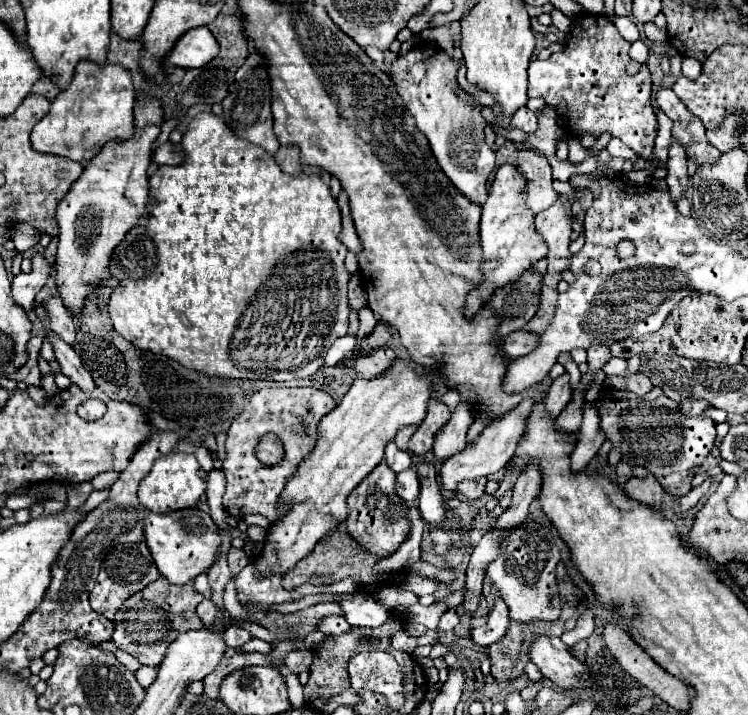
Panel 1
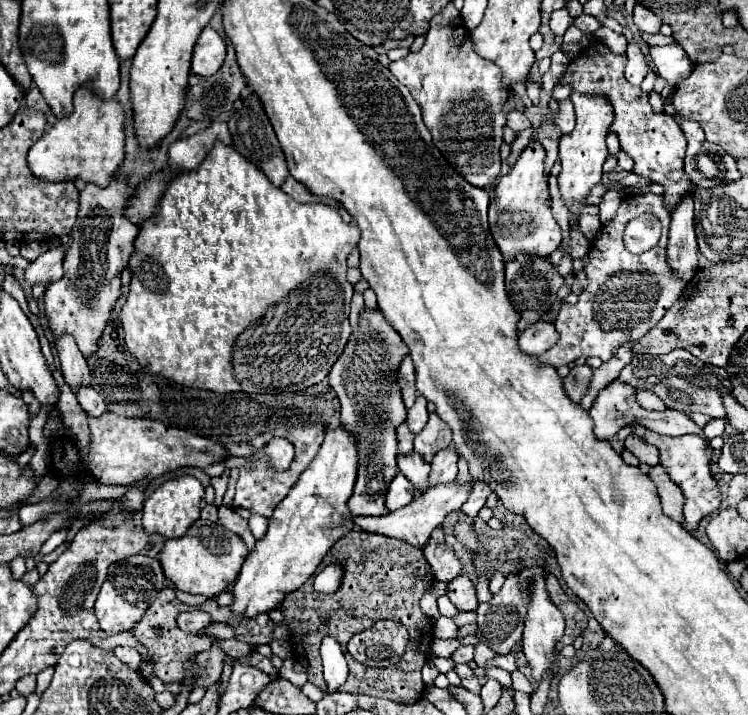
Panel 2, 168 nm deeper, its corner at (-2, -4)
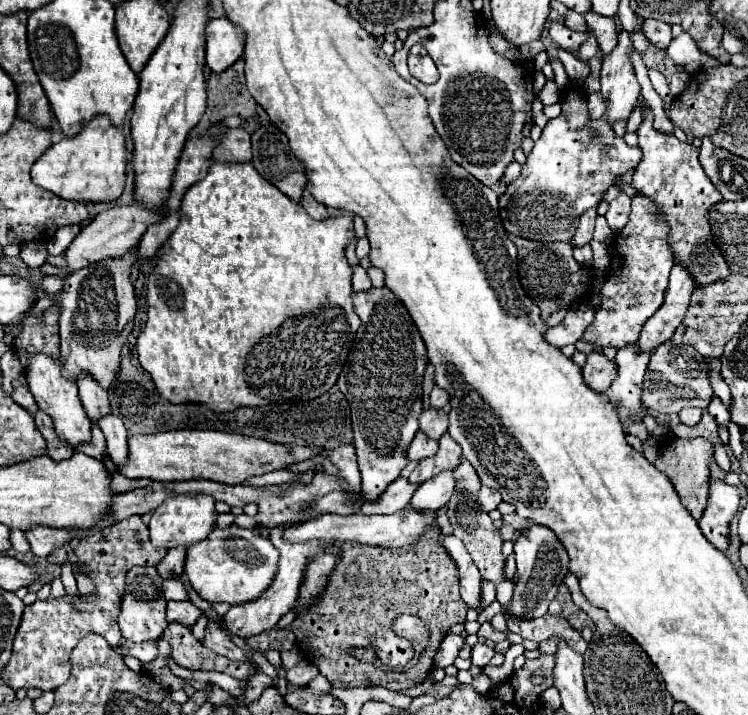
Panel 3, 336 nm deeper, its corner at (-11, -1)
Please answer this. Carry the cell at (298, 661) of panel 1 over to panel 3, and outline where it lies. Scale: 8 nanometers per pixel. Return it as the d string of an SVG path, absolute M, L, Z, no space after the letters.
M172 622L166 626L164 640L172 646L172 658L178 666L188 670L218 671L234 676L236 680L250 680L258 674L258 666L252 662L232 662L224 656L216 656L202 642L198 642L188 626Z

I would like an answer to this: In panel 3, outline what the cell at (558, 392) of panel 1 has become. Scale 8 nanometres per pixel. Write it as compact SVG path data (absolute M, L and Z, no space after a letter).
M592 352L588 354L588 360L582 368L582 376L584 382L598 394L604 394L612 380L616 378L616 364L606 360L606 356L602 352Z

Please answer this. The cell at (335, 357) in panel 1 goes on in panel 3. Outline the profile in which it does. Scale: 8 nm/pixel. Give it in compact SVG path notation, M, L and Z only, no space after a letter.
M354 266L352 272L354 272L352 274L352 286L354 288L372 288L372 282L370 282L370 278L362 266Z

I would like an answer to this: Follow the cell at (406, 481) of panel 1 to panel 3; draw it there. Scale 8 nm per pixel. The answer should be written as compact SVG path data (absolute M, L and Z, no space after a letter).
M400 476L388 486L384 496L380 496L380 500L376 504L362 504L360 512L364 512L364 514L392 514L392 512L398 512L398 510L408 506L416 488L418 488L416 484L412 484L408 478Z

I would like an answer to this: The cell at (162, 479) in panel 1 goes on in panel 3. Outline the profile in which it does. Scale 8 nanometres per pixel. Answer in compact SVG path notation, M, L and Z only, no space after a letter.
M184 494L184 496L172 496L166 498L150 518L150 540L154 546L162 548L174 548L174 546L188 546L196 544L198 540L204 540L212 530L216 522L216 510L214 510L214 498L208 494Z

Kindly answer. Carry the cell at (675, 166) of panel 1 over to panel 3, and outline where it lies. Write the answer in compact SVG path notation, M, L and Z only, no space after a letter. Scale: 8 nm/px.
M676 262L670 272L670 284L666 288L666 300L664 308L644 324L640 338L638 338L638 350L640 352L654 352L660 344L670 340L672 332L678 328L680 320L684 318L684 312L690 304L690 296L696 288L696 282L684 264Z

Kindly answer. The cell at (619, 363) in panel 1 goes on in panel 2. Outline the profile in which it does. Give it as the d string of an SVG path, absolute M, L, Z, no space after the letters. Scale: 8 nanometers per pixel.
M675 349L667 355L639 355L621 371L619 381L625 381L635 389L655 393L669 409L677 409L683 413L699 411L709 417L725 417L725 409L721 403L721 395L727 393L727 387L721 383L729 381L725 369L707 365L683 349Z

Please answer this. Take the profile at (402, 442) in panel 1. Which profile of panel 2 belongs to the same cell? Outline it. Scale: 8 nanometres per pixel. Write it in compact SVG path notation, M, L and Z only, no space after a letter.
M417 395L417 401L415 405L407 411L407 425L411 431L419 433L425 425L427 425L427 419L429 419L429 411L427 411L427 399L423 395Z

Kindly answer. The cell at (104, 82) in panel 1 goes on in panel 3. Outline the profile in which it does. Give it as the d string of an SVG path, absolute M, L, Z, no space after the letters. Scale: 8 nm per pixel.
M94 116L76 136L64 136L34 162L32 182L66 200L116 200L126 184L126 140L122 128L114 126L108 116Z

